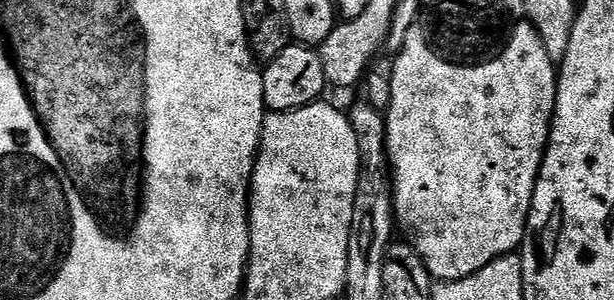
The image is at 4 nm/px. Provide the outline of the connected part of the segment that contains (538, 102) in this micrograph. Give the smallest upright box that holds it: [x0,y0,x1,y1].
[384,23,558,281]

